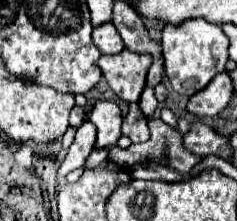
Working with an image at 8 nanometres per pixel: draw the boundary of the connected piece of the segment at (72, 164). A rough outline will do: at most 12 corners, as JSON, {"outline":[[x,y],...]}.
{"outline":[[89,120],[77,128],[75,140],[59,168],[65,174],[81,168],[95,148],[95,128]]}

